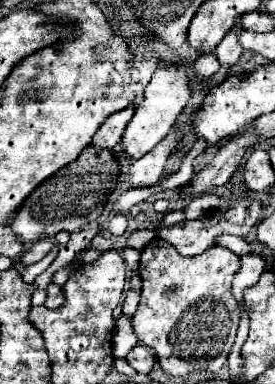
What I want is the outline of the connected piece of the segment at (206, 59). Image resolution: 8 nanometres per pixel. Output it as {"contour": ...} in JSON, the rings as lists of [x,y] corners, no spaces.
{"contour":[[[209,53],[209,55],[197,57],[195,63],[193,63],[193,69],[195,69],[195,73],[197,73],[199,77],[207,79],[207,77],[211,77],[211,75],[215,75],[215,73],[219,71],[219,65],[217,65],[215,57]]]}

